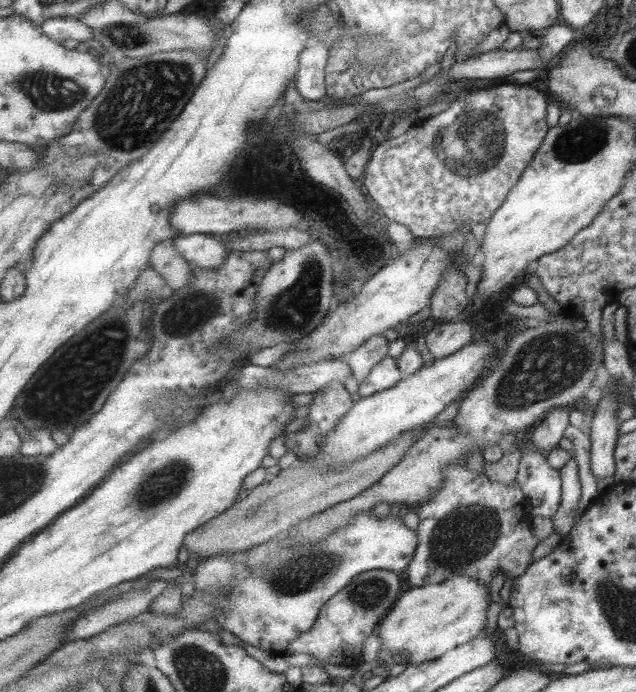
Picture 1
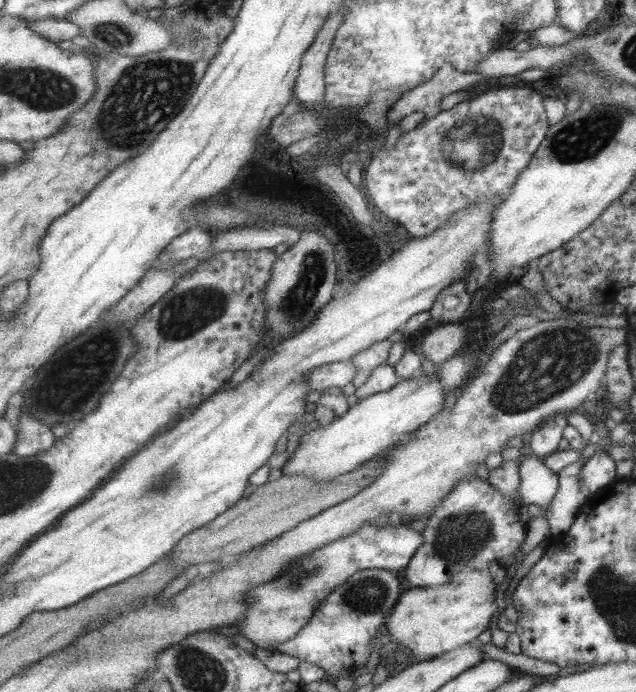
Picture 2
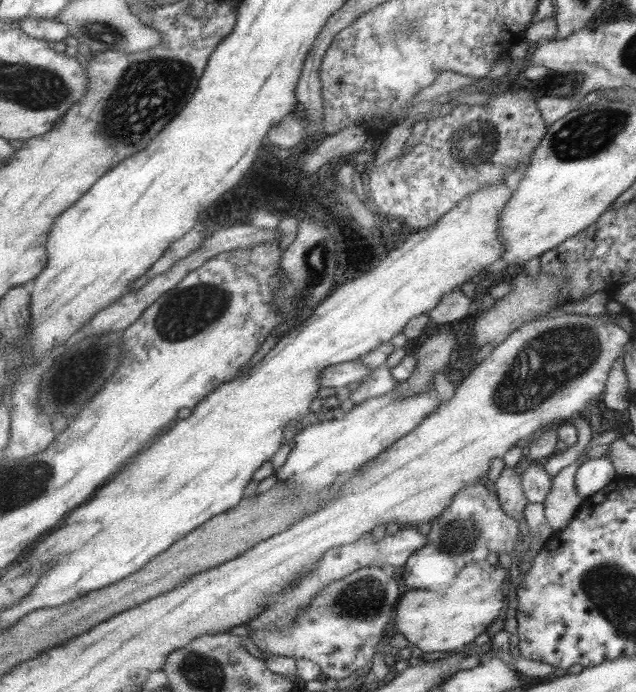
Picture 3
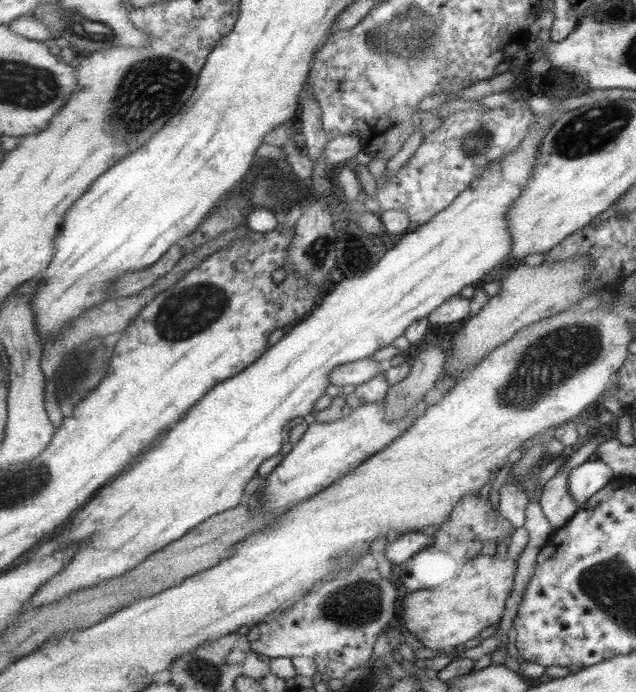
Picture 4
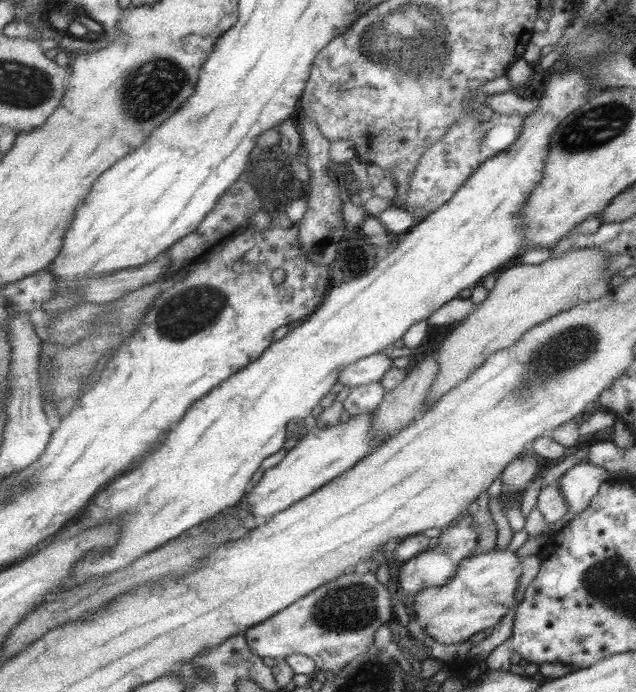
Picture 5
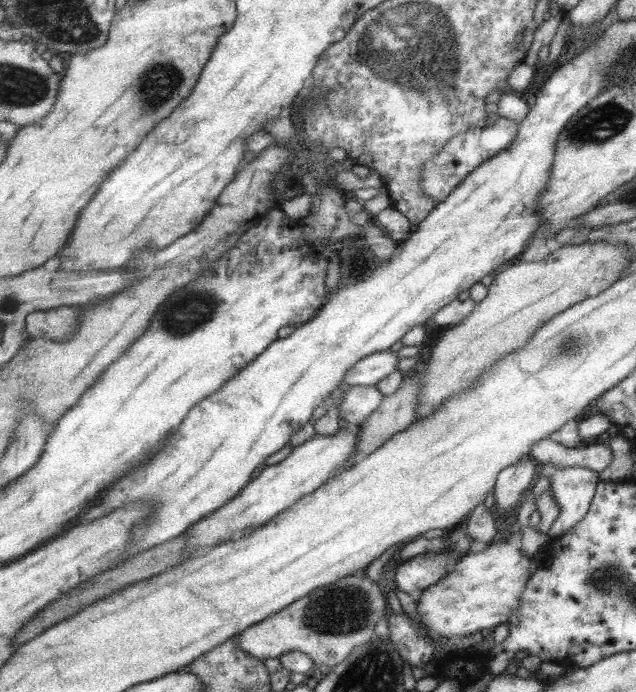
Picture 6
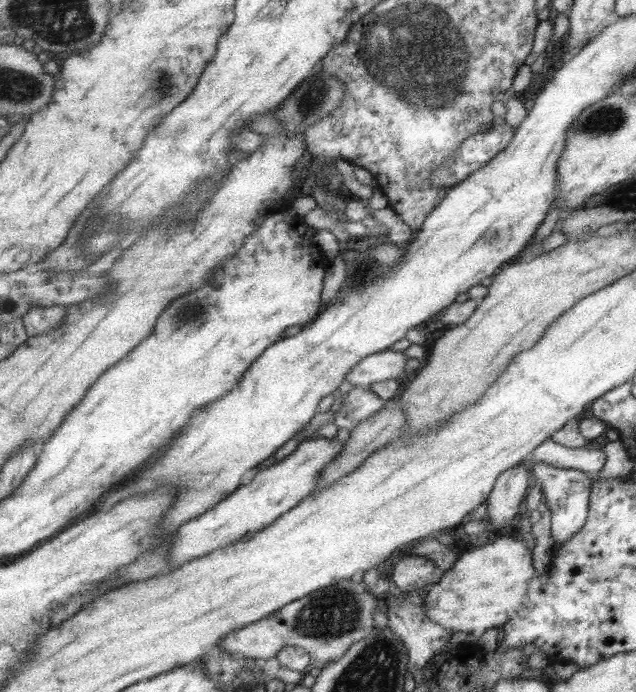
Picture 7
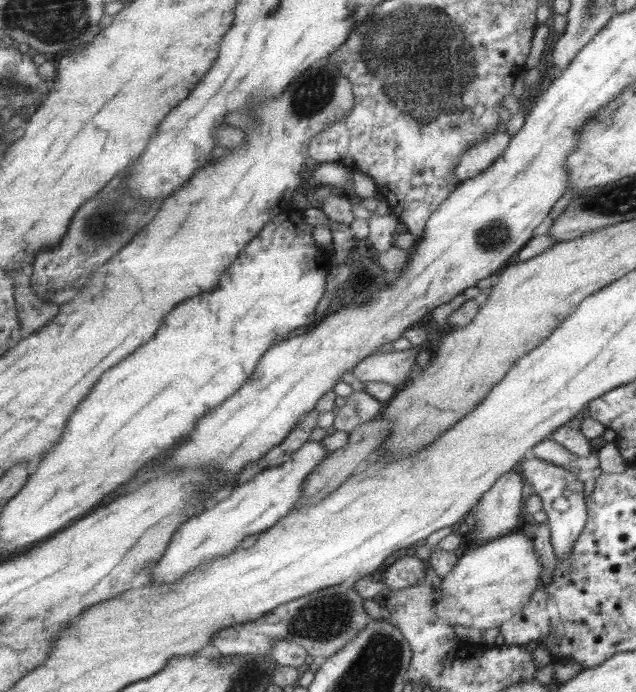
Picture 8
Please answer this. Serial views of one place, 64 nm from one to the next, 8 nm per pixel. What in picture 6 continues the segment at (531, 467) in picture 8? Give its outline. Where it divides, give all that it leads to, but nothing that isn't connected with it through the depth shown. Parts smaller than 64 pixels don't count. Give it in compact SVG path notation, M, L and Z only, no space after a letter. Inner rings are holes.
M542 465L538 477L543 476L549 479L548 490L559 509L559 515L548 529L548 537L561 537L585 516L600 480L597 473L580 466L557 470L554 466Z

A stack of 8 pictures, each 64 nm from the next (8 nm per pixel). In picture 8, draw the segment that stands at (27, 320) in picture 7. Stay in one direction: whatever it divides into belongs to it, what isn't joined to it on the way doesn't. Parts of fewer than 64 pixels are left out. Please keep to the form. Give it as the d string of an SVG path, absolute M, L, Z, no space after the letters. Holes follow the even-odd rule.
M30 268L9 269L8 273L17 281L15 298L18 315L27 333L38 331L48 325L60 311L60 304L45 302L32 288L28 271Z

